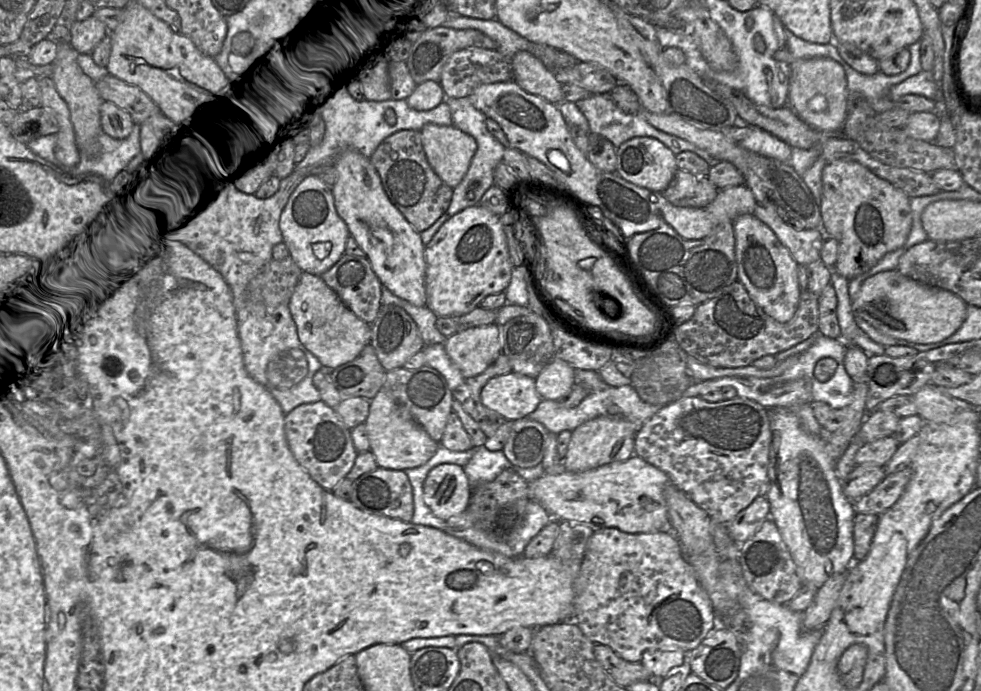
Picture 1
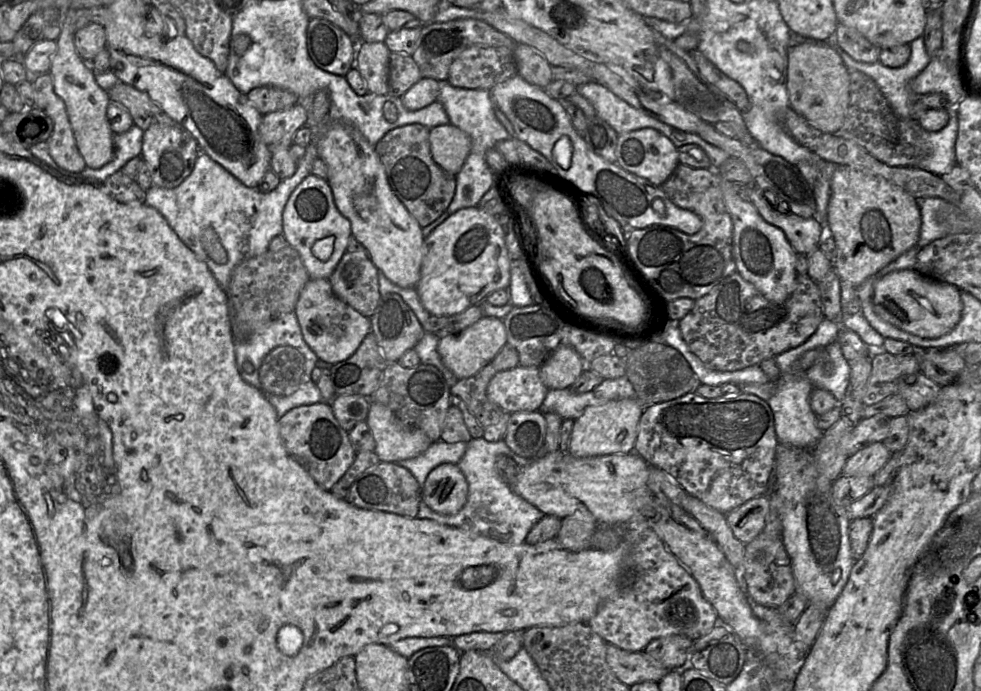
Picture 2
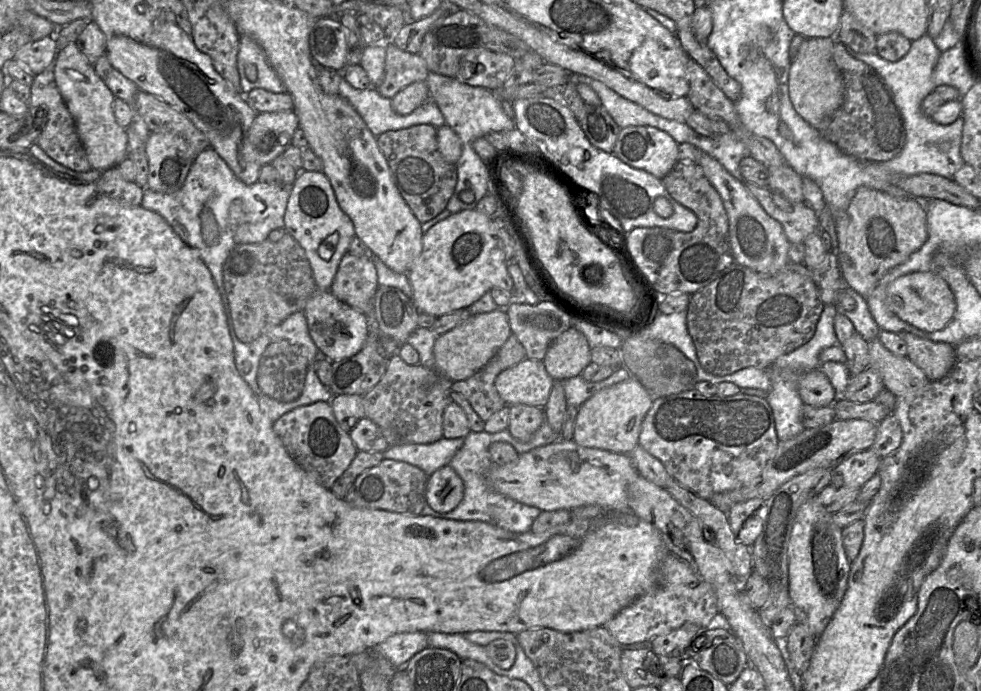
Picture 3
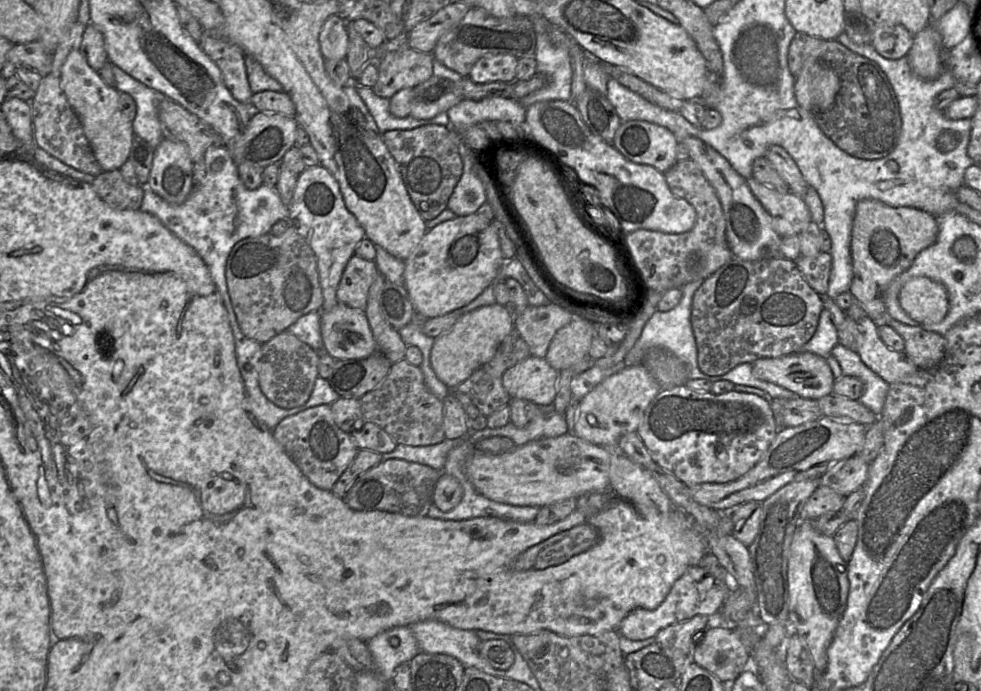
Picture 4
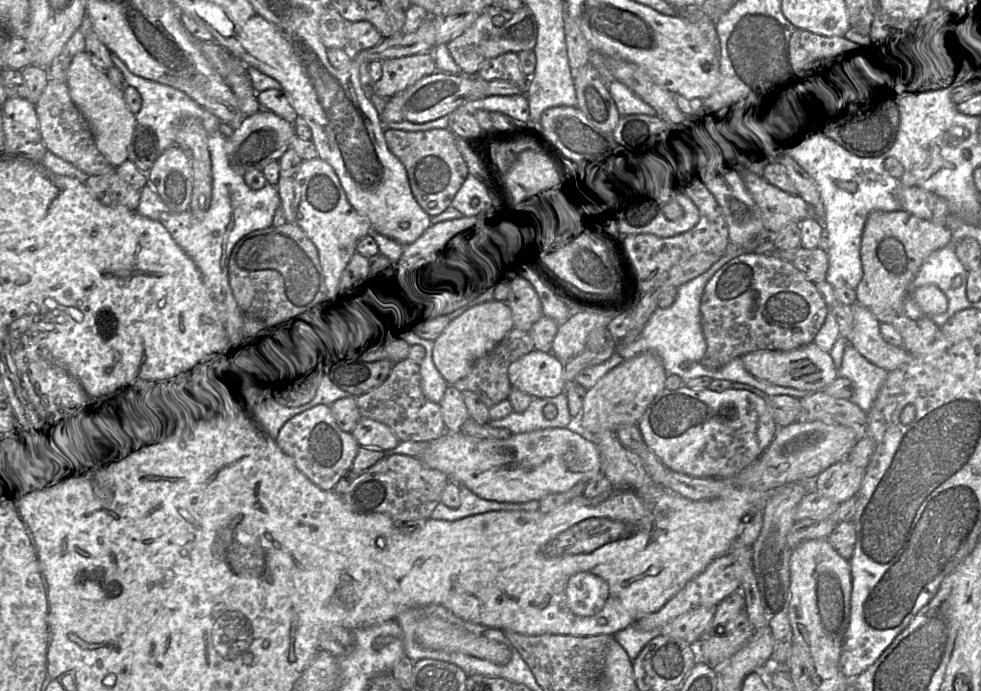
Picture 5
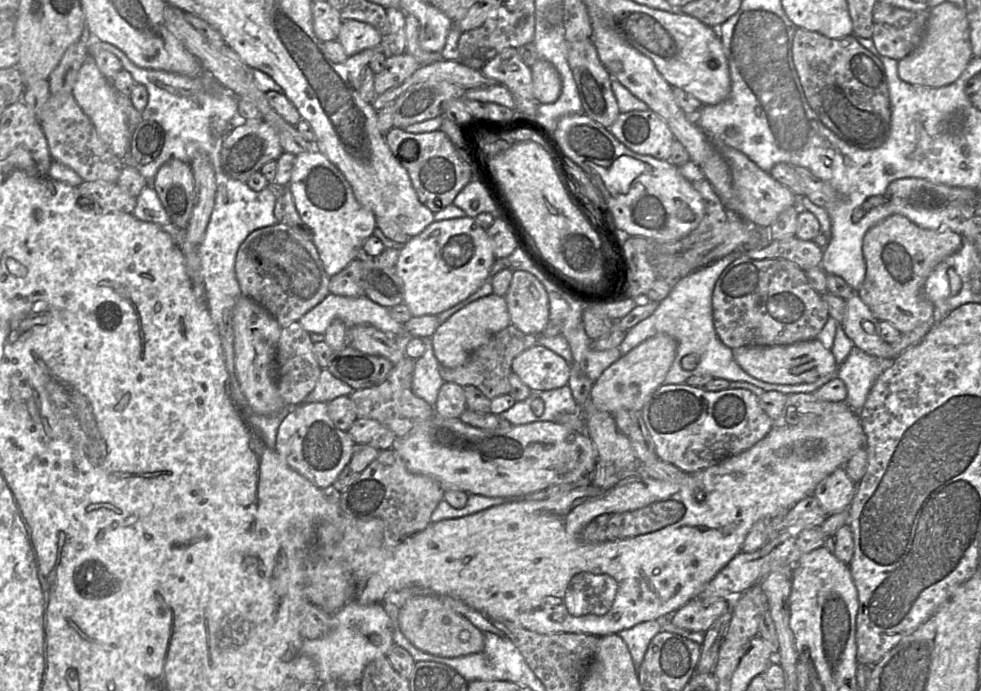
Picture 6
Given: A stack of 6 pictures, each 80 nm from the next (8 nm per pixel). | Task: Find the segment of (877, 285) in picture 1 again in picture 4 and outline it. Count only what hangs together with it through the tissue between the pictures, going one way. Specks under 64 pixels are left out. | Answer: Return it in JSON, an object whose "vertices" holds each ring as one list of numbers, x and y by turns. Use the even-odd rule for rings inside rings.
{"vertices":[[924,276,914,277,904,284,899,303,910,318,922,324,941,322,949,310,946,288]]}

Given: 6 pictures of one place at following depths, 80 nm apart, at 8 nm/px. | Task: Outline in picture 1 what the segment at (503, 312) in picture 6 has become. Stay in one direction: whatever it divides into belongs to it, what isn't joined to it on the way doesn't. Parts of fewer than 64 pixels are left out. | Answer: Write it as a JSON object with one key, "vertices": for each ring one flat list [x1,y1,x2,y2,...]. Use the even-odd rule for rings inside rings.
{"vertices":[[496,323,472,327,446,338,446,353,465,379,482,373,502,353,501,327]]}

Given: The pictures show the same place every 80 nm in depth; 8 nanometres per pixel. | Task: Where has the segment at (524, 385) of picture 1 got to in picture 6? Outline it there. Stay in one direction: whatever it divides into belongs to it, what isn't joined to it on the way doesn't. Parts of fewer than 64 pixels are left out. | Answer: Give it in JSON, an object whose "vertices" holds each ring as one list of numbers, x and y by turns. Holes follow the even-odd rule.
{"vertices":[[537,343,515,357,511,370,531,390,548,391,568,384,571,365]]}

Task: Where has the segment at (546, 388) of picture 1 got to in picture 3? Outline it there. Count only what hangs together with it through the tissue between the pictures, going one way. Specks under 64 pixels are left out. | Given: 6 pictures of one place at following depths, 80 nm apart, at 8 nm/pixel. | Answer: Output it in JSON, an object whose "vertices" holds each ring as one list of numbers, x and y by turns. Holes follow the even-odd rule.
{"vertices":[[570,327,549,346,543,359,547,373,554,381,579,376,591,363,591,348,586,337]]}

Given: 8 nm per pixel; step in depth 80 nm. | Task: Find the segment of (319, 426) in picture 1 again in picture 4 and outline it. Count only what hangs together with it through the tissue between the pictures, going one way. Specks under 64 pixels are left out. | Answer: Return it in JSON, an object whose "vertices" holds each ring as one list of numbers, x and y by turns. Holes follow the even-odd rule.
{"vertices":[[327,404,312,406,285,417,274,428,273,435,308,480,323,490,331,491,359,450,351,433,337,427]]}

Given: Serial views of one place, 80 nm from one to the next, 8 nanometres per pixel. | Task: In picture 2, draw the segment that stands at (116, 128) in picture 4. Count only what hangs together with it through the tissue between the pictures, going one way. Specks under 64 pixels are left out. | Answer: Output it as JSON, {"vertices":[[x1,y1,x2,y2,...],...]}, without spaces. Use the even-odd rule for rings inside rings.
{"vertices":[[70,8,65,13,62,30,57,39,57,50,49,73,53,79,55,93,65,103,76,145,86,163,86,167,99,169,108,164,115,153,114,133,110,128,106,115,107,107,111,100,108,91,97,84,94,70,89,66,88,62,79,56,75,48,75,23,77,18,83,14,87,14,86,9]]}

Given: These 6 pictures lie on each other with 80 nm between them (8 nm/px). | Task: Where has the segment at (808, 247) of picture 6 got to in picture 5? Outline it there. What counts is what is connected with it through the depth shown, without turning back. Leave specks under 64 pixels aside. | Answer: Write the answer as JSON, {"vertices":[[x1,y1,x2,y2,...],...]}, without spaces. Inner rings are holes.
{"vertices":[[800,246,789,250,777,249,773,256,794,265,814,284,826,280,828,255,826,251,818,247,805,249]]}

